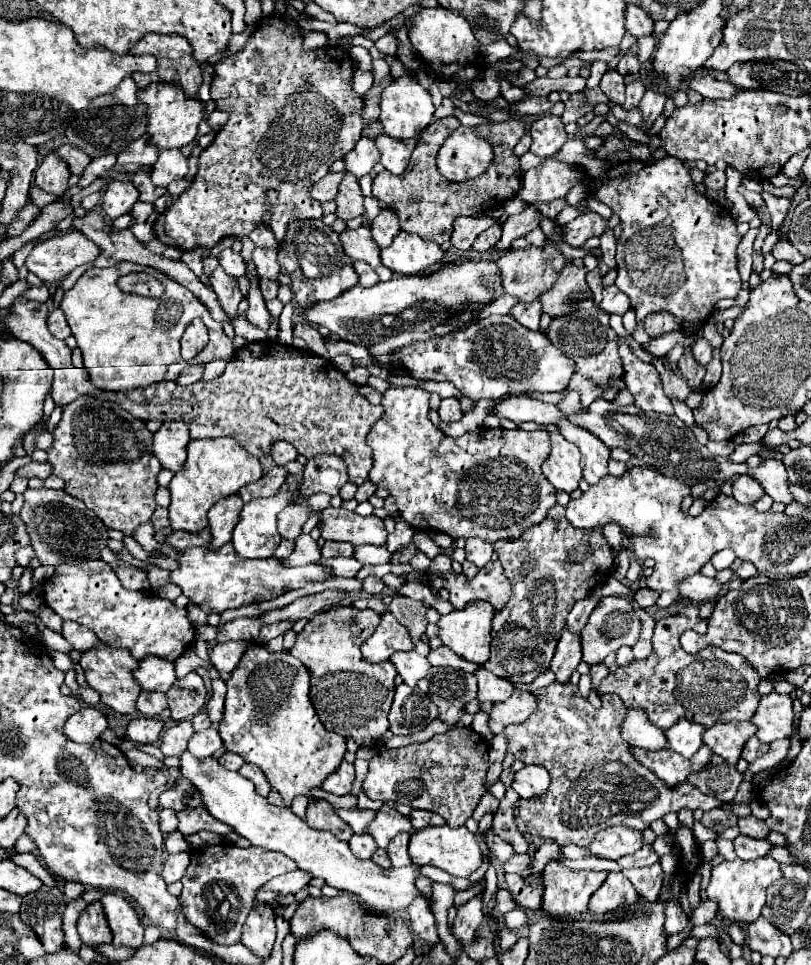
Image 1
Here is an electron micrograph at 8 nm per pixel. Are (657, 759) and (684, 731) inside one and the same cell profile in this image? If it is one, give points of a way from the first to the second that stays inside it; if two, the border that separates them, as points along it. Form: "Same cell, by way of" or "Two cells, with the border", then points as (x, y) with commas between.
Two cells, with the border (668, 747), (677, 752), (677, 754), (690, 758), (704, 743)

